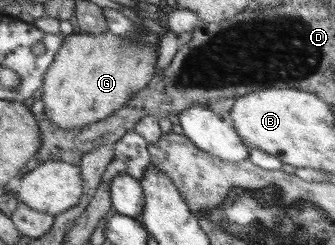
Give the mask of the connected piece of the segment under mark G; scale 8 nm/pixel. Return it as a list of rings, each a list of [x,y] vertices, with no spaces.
[[[140,30],[140,42],[114,34],[79,34],[66,36],[51,69],[44,75],[43,100],[47,119],[60,130],[76,130],[110,117],[116,110],[152,82],[156,70],[158,36]]]

